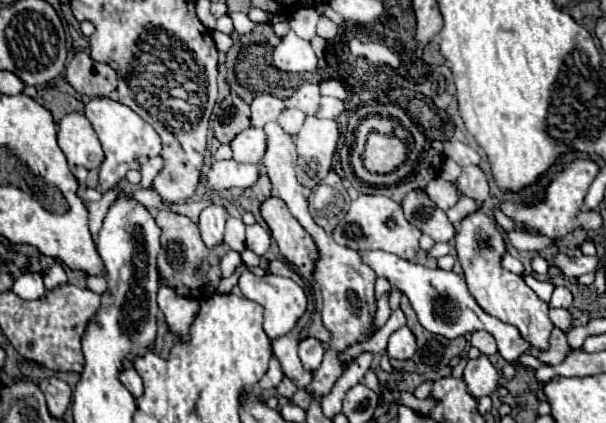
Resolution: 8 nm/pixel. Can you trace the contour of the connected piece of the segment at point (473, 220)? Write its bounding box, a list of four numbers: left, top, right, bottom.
[456,211,554,351]

